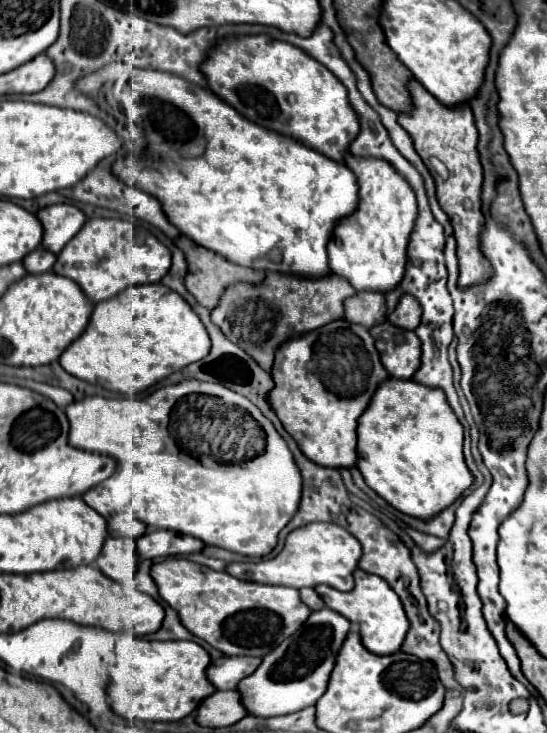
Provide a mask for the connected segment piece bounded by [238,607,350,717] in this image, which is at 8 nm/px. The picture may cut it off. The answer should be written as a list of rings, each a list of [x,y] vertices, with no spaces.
[[[326,607],[312,611],[302,629],[272,649],[272,653],[262,659],[260,667],[250,677],[244,677],[244,681],[240,681],[238,693],[242,695],[248,713],[256,717],[276,717],[314,705],[326,691],[330,671],[348,629],[350,621],[340,617],[340,613]]]

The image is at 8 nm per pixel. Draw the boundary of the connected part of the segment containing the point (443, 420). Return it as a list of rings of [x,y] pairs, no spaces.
[[[384,381],[374,393],[368,409],[358,419],[358,463],[370,489],[404,515],[428,521],[450,507],[472,487],[474,477],[462,455],[462,425],[446,403],[442,389],[428,389],[414,381]]]

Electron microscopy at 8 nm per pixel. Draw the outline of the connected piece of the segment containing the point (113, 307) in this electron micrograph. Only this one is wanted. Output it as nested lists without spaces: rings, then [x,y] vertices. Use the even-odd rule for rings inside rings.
[[[162,283],[128,287],[124,293],[94,307],[84,333],[60,355],[66,373],[108,391],[136,395],[182,367],[204,359],[210,351],[208,333],[192,307]]]

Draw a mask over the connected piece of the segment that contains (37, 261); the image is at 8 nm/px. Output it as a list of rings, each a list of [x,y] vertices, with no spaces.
[[[38,247],[32,253],[28,253],[28,257],[24,257],[22,263],[28,273],[44,273],[44,271],[52,269],[52,265],[56,263],[56,255]]]

